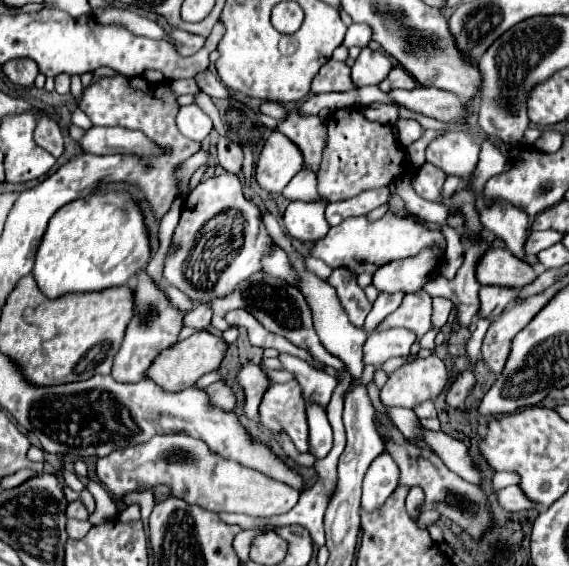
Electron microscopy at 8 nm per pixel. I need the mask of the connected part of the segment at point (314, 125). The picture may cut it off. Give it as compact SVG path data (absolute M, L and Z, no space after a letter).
M293 109L283 121L277 123L277 131L281 131L301 149L305 157L305 167L311 167L313 171L319 169L327 129L317 115L301 115L297 109Z

